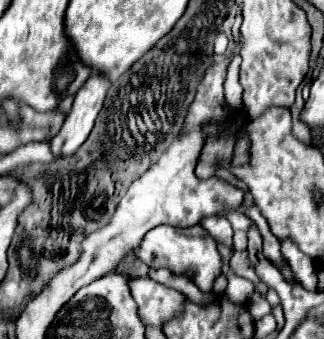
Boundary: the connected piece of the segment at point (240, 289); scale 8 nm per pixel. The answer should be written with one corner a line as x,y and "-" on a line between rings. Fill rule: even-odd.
216,242
216,244
220,246
220,254
224,254
224,270
222,270
222,274
224,274
226,280
228,280
226,294
228,294
234,302
248,304
254,293
253,284
245,278
240,278
230,270
230,264
228,264
228,262
230,262
230,250
228,250
224,244
220,244
220,242

